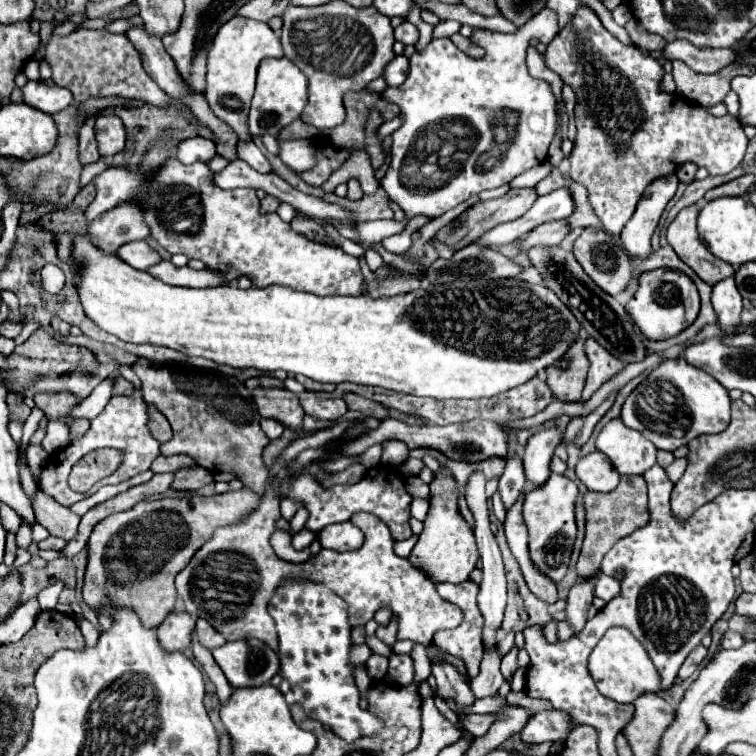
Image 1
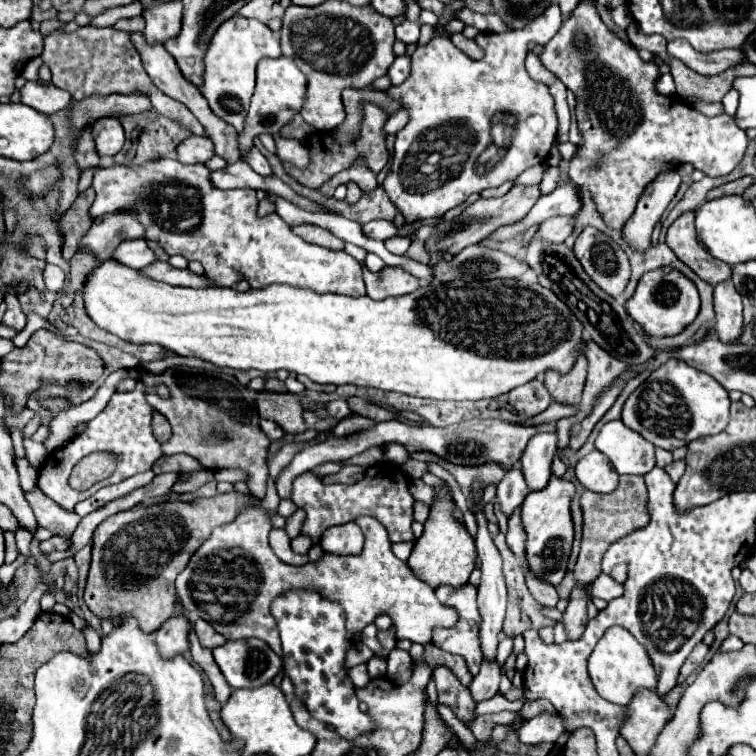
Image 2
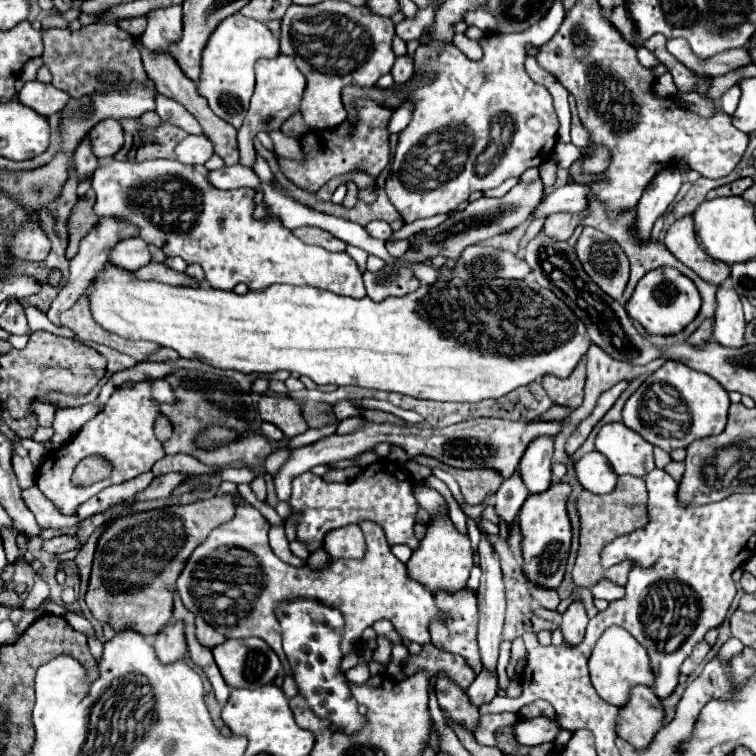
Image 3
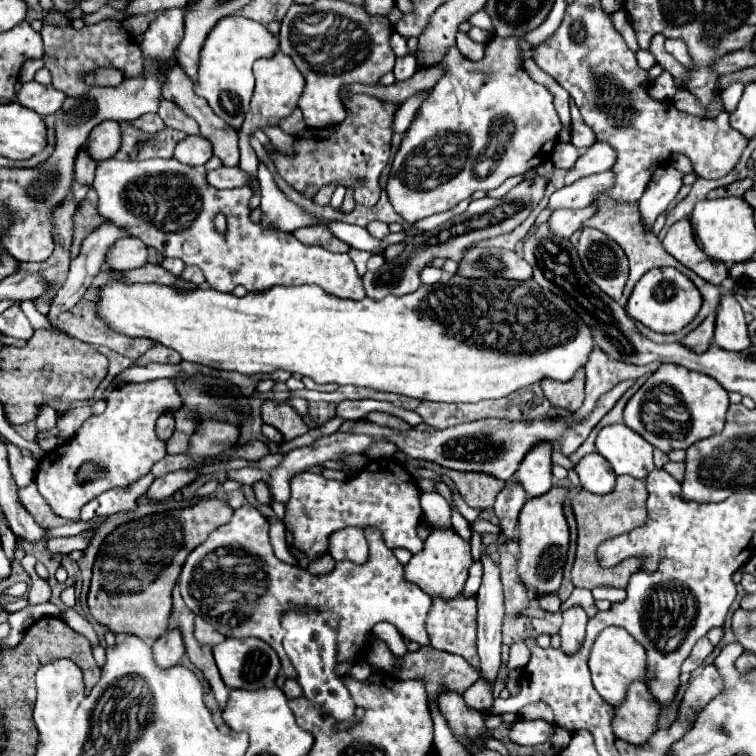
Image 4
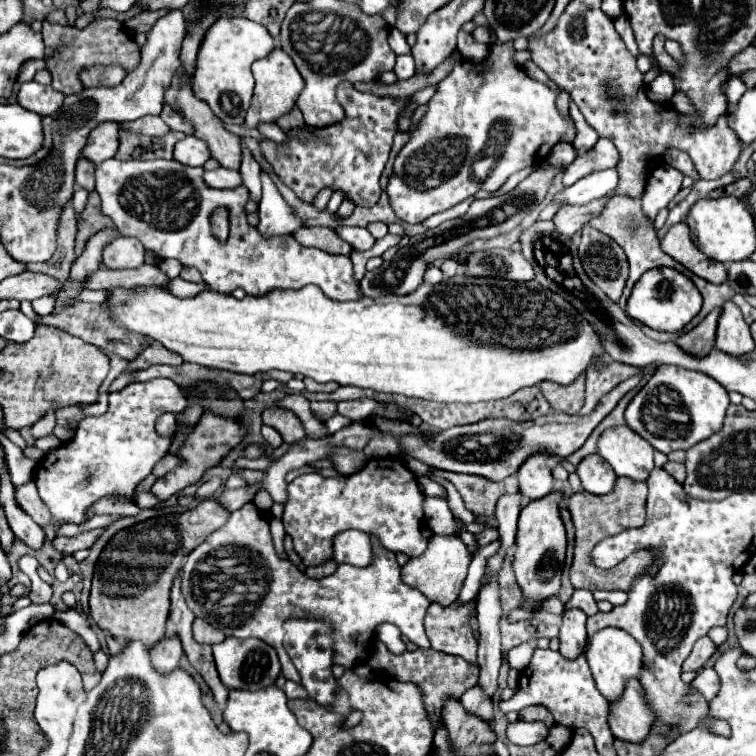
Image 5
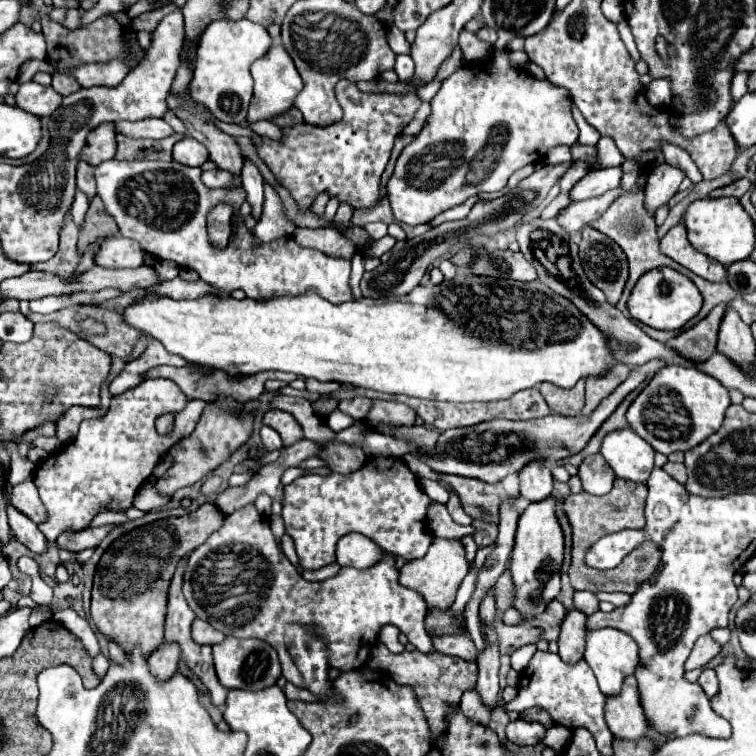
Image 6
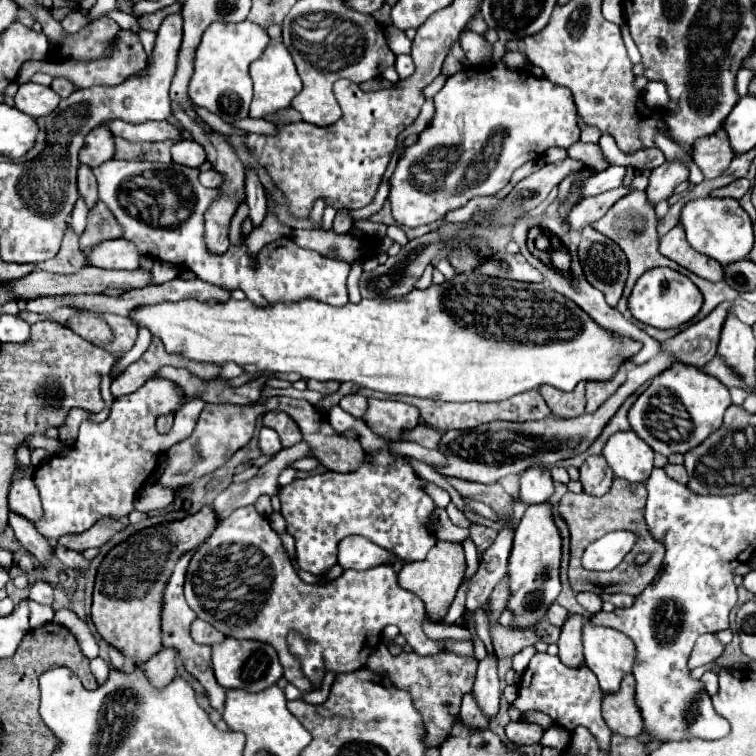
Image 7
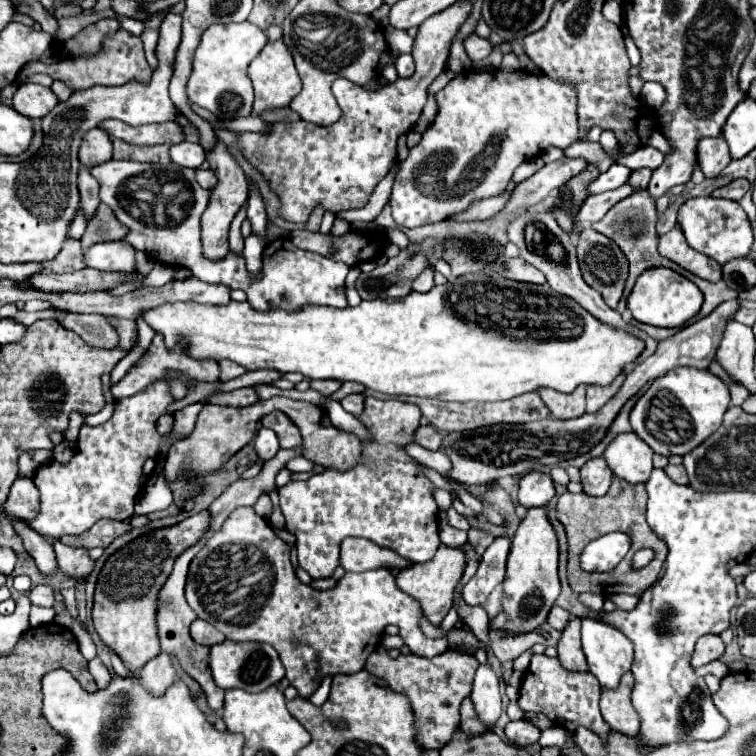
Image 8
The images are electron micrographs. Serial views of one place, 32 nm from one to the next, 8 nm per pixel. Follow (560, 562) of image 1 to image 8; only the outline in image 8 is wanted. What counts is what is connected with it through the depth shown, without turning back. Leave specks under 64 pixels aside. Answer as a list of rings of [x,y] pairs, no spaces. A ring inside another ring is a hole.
[[[546,506],[530,508],[512,538],[512,548],[508,554],[506,580],[504,580],[504,594],[506,594],[504,612],[508,614],[508,624],[504,626],[506,632],[520,634],[520,632],[536,630],[546,620],[550,608],[554,606],[560,594],[558,554],[560,552],[558,552],[556,530],[550,524]]]

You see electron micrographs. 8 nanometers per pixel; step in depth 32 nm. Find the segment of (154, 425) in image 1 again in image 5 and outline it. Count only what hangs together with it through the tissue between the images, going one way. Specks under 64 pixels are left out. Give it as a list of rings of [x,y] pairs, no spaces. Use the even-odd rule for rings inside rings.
[[[162,414],[158,420],[156,420],[156,432],[162,432],[162,436],[170,438],[176,430],[176,416],[174,414]]]

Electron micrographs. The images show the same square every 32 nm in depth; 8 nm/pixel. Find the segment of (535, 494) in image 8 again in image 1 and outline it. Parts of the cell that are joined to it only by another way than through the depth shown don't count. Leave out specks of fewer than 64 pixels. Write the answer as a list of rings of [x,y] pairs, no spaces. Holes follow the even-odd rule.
[[[554,422],[542,424],[532,438],[528,438],[524,448],[524,472],[526,480],[534,486],[540,486],[548,480],[550,474],[550,460],[554,456],[554,448],[560,444],[562,432]]]

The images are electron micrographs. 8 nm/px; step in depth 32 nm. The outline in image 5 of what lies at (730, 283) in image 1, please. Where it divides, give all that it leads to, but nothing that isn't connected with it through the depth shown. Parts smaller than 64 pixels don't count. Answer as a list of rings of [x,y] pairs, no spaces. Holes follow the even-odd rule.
[[[726,300],[722,306],[720,322],[716,328],[716,348],[734,356],[742,356],[754,350],[750,328],[744,322],[740,308],[732,300]]]

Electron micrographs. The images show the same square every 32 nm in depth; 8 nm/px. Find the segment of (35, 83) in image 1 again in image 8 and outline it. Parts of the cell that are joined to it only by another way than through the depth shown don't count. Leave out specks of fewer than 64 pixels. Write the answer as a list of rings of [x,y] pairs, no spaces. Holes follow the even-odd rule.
[[[20,84],[16,94],[14,94],[14,110],[18,110],[24,116],[30,118],[42,118],[46,116],[54,106],[58,104],[56,94],[52,94],[50,88],[40,86],[40,84]]]

